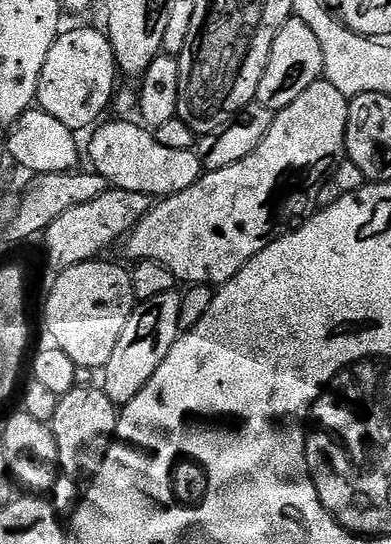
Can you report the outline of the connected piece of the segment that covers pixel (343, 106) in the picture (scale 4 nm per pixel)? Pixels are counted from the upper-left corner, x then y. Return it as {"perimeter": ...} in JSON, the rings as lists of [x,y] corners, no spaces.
{"perimeter":[[[322,79],[311,83],[311,87],[307,87],[307,91],[303,91],[303,95],[299,95],[299,99],[295,99],[295,103],[291,103],[286,109],[276,110],[273,122],[271,123],[271,131],[267,131],[263,143],[259,143],[259,147],[255,147],[255,151],[251,151],[251,155],[247,155],[247,159],[239,159],[239,163],[231,163],[231,167],[210,169],[202,172],[199,180],[191,187],[187,187],[187,191],[179,191],[173,197],[158,200],[150,208],[149,214],[133,228],[133,232],[124,238],[123,246],[125,245],[126,255],[133,257],[132,259],[163,263],[163,267],[171,270],[174,278],[178,282],[185,281],[184,284],[186,286],[207,285],[210,287],[220,287],[227,284],[248,261],[255,259],[255,255],[259,255],[259,251],[263,251],[263,247],[267,247],[273,242],[274,234],[278,232],[277,216],[281,213],[280,205],[284,201],[291,200],[293,193],[305,193],[308,189],[310,191],[316,190],[332,174],[337,164],[346,156],[345,136],[347,135],[349,103],[350,98],[343,96],[329,81]]]}

